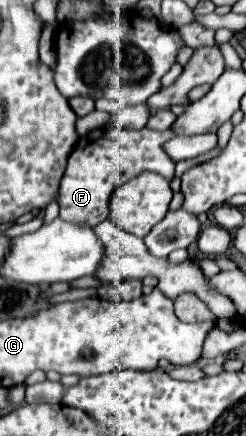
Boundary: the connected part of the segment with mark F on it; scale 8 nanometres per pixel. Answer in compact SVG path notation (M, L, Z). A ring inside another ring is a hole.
M103 126L87 136L81 136L75 144L69 164L65 170L65 176L61 180L59 188L59 218L65 222L85 224L85 226L97 226L103 218L109 216L109 198L115 190L117 182L127 182L141 172L157 172L163 178L171 180L175 176L175 162L169 158L169 154L163 150L163 144L171 140L175 132L163 130L129 130L129 128L117 128L117 126Z

